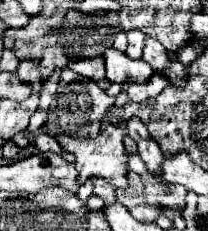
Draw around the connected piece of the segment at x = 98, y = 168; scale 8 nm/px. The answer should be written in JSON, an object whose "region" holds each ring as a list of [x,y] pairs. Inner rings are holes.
{"region":[[[120,121],[120,123],[116,123],[116,125],[110,125],[110,127],[106,127],[100,135],[96,135],[96,137],[88,137],[88,139],[76,139],[76,137],[68,137],[68,135],[58,135],[58,137],[54,137],[58,143],[60,143],[60,147],[62,147],[62,151],[64,153],[70,153],[70,155],[74,155],[74,165],[78,167],[78,185],[81,186],[86,177],[90,177],[90,175],[98,175],[98,177],[102,177],[102,179],[106,179],[110,185],[114,185],[114,187],[122,187],[122,189],[126,189],[128,187],[128,183],[126,183],[126,173],[128,173],[128,167],[126,167],[126,153],[124,153],[124,143],[122,143],[122,137],[128,133],[127,126],[124,121]]]}

